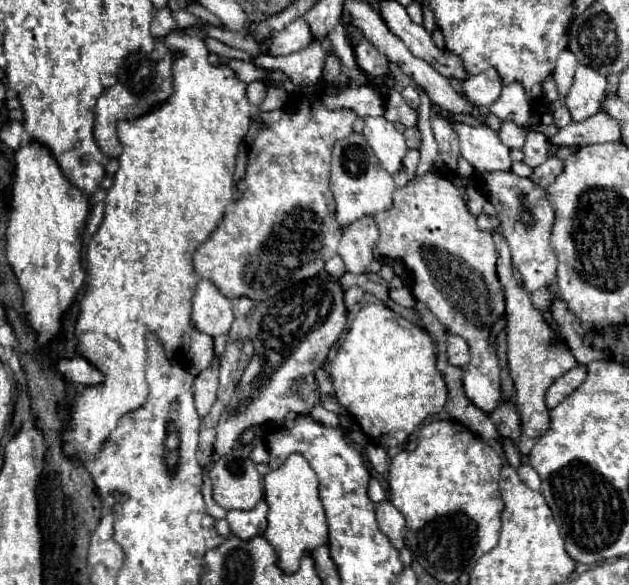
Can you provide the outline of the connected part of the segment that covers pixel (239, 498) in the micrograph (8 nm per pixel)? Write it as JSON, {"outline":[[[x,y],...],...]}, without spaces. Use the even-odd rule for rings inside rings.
{"outline":[[[234,448],[234,452],[228,452],[226,456],[220,456],[214,462],[214,468],[210,470],[210,480],[214,488],[214,502],[222,506],[224,510],[252,510],[264,496],[262,476],[256,470],[256,464],[250,460],[248,448]]]}

